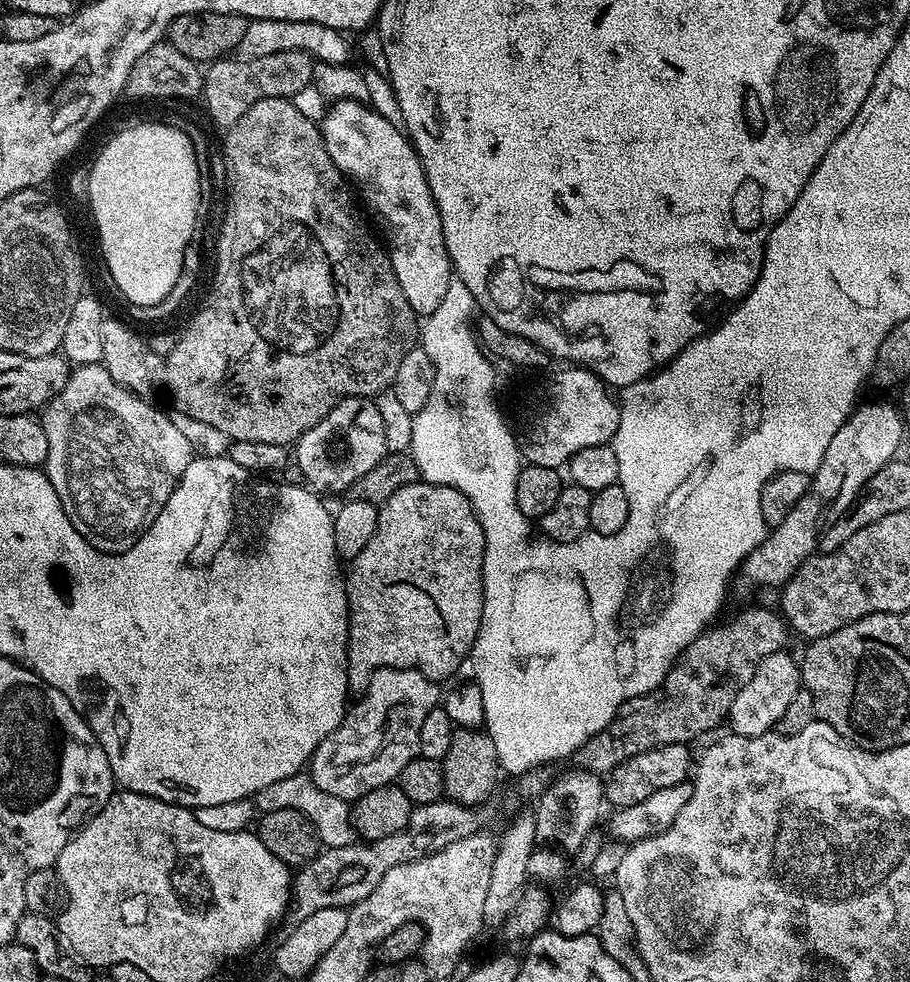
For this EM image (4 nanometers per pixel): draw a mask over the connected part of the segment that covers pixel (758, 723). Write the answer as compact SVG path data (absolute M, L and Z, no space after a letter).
M784 650L765 655L762 662L755 665L751 680L739 689L738 695L732 700L727 715L730 724L732 720L731 731L746 738L765 736L779 725L782 714L786 714L790 702L794 702L801 690L800 665L795 659L792 661Z

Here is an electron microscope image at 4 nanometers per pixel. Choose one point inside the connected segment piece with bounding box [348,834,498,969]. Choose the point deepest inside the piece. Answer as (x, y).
(450, 888)

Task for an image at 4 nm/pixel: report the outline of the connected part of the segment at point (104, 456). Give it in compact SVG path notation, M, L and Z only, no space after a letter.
M102 366L73 367L68 373L68 381L64 384L63 390L43 409L39 421L44 428L48 443L46 471L54 490L58 490L62 510L66 510L66 518L70 518L74 530L78 530L78 534L87 544L94 546L102 553L123 554L133 551L136 543L154 527L157 518L164 513L165 506L172 499L172 492L194 458L194 449L192 443L186 438L186 434L182 434L182 430L178 430L178 426L174 422L164 420L163 416L157 416L156 412L149 411L130 390L118 385Z

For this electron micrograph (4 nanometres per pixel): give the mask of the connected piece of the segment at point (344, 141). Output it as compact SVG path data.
M360 104L332 106L324 124L322 120L322 135L334 166L350 181L358 196L360 191L365 206L380 223L380 228L384 231L388 261L391 262L394 274L398 278L398 286L402 286L402 294L406 294L406 302L410 302L417 317L432 316L438 306L442 306L454 273L442 234L442 218L438 214L438 206L432 197L420 156L413 148L411 140L406 138L397 125L386 122L384 116L373 112L371 107Z

